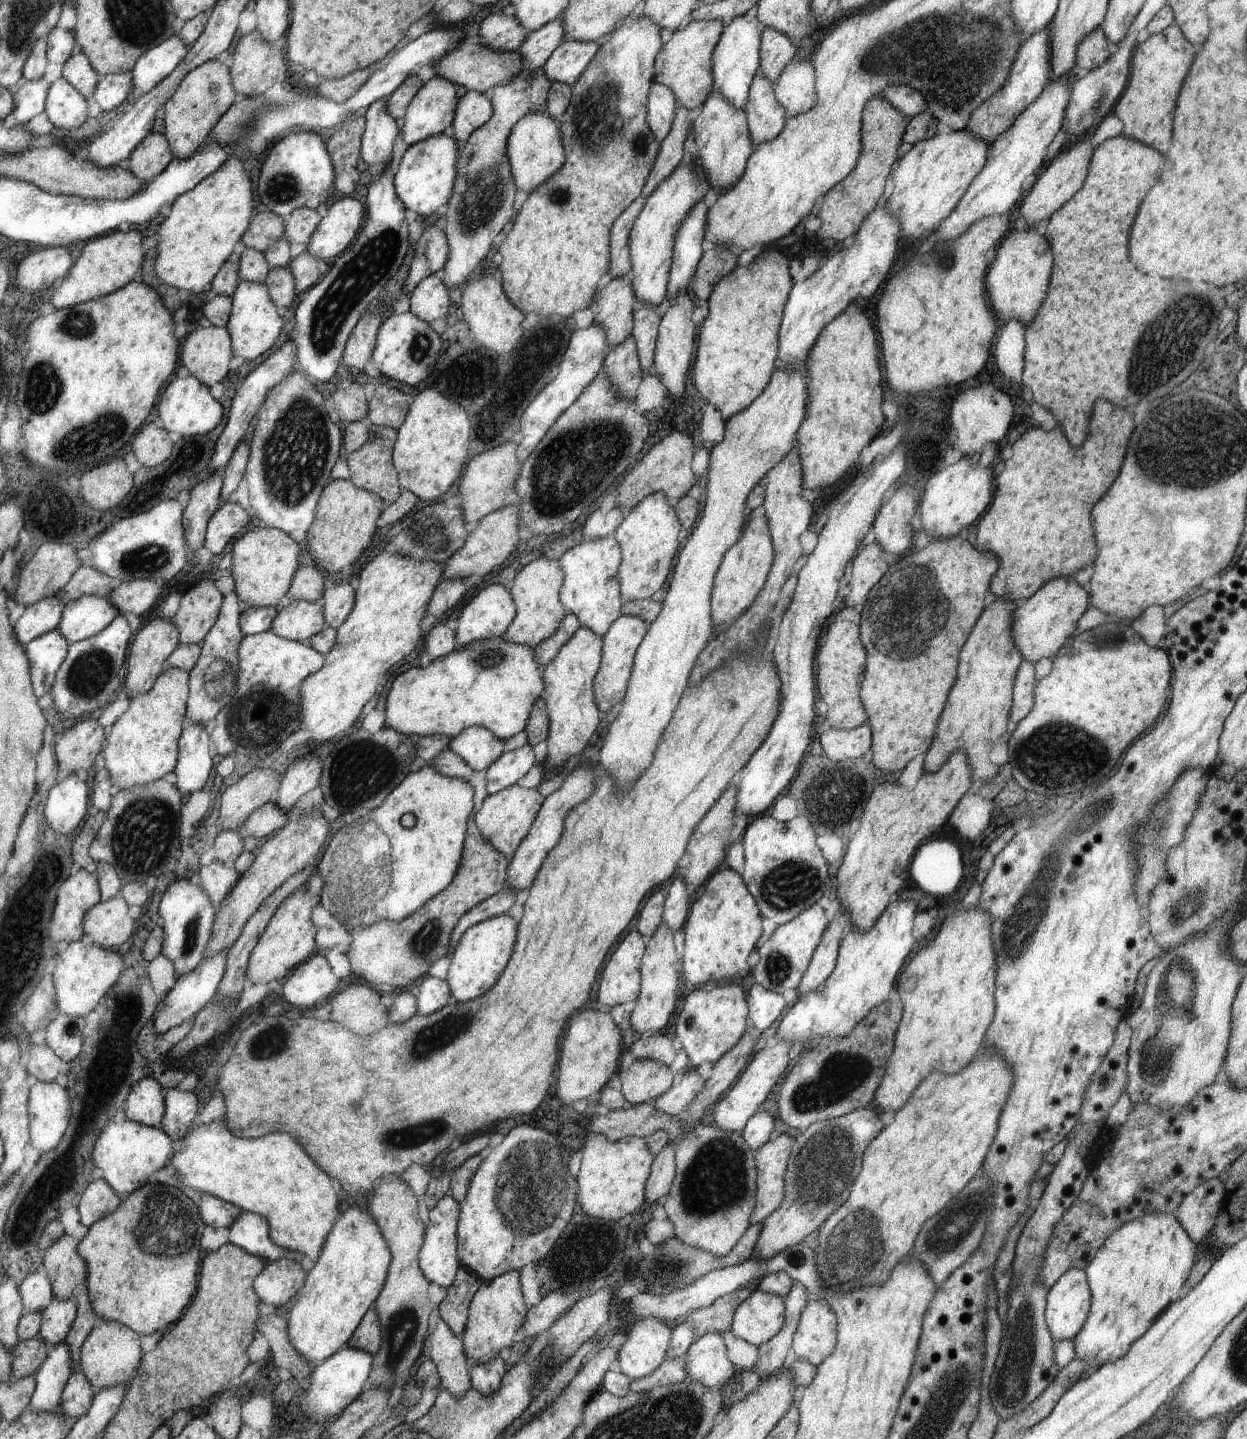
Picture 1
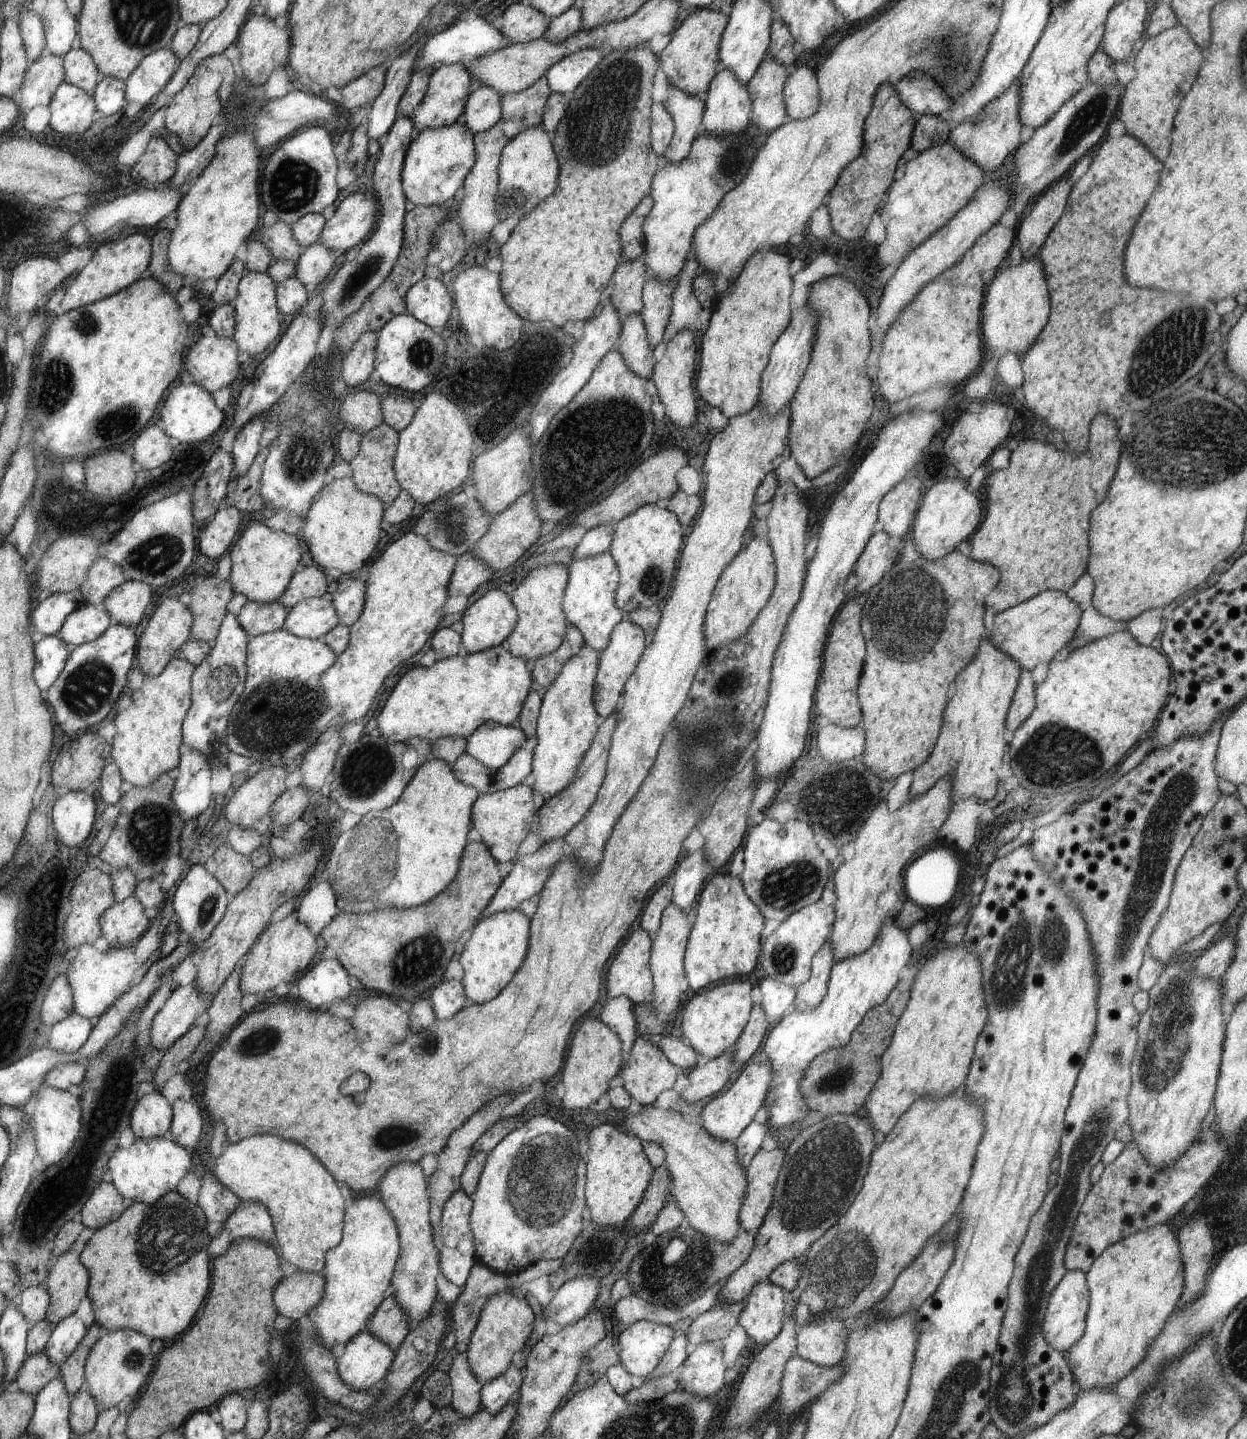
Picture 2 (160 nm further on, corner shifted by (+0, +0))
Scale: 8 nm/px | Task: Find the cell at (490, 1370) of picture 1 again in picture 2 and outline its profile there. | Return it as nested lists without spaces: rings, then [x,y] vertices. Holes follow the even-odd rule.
[[[514,1360],[509,1370],[497,1379],[483,1384],[481,1388],[481,1406],[489,1413],[500,1415],[508,1404],[514,1405],[521,1398],[523,1379],[520,1370],[524,1360]]]

